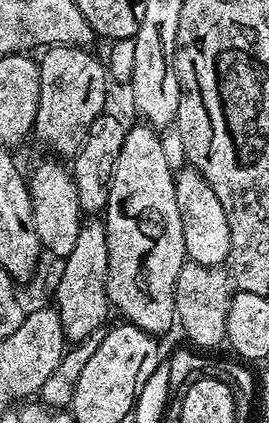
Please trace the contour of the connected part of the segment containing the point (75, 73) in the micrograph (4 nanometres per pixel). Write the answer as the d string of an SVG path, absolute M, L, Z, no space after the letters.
M51 45L38 60L40 99L33 128L37 137L51 151L73 157L87 136L89 125L104 114L107 103L107 71L103 63L86 47Z

